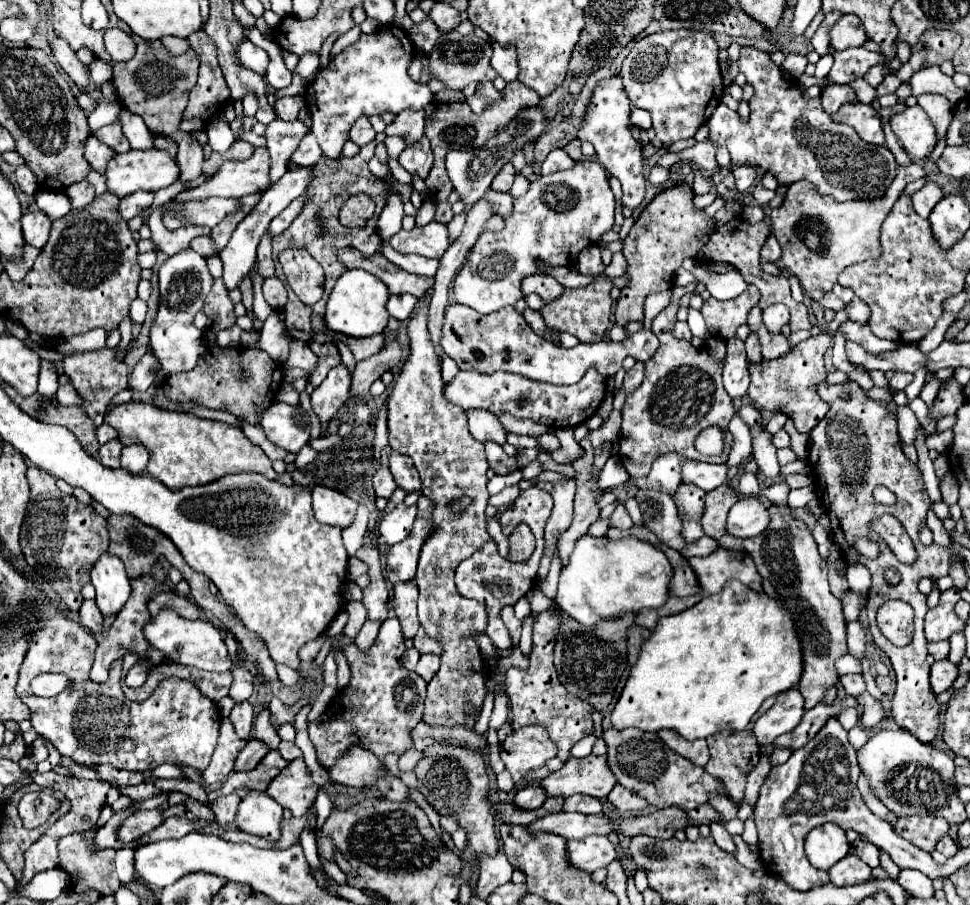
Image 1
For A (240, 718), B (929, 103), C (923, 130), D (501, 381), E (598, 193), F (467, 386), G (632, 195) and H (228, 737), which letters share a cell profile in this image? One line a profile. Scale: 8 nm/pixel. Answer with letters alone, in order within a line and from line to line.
A
B
C
D F
E
G
H

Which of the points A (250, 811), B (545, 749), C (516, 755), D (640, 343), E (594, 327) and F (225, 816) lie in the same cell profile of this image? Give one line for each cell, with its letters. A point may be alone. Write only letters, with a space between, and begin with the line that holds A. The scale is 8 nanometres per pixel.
A
B C
D
E
F

